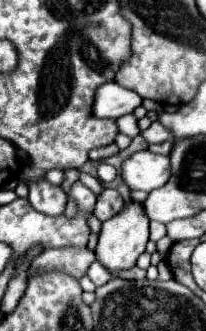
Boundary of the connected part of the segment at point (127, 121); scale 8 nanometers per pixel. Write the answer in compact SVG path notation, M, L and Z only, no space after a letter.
M126 114L126 116L122 116L122 118L118 118L118 120L116 120L118 130L120 130L122 134L130 136L130 138L134 138L134 136L138 136L138 134L140 134L140 130L138 130L138 124L136 124L136 122L138 122L138 120L136 120L132 114Z

